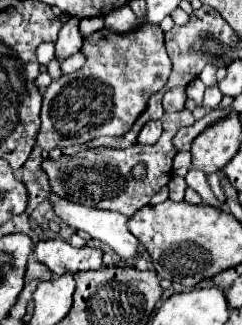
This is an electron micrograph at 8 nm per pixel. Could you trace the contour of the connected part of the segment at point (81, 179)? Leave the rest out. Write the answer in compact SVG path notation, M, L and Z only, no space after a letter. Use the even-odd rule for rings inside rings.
M183 109L179 113L165 113L163 115L163 135L155 145L133 145L127 149L111 149L111 147L97 147L89 151L81 151L75 155L61 155L61 159L51 161L43 159L41 169L49 177L49 187L55 195L65 197L67 201L87 205L93 209L103 211L119 211L127 217L131 217L137 209L145 207L149 199L171 179L171 165L175 157L175 147L171 139L181 127L193 125L191 111ZM135 165L145 165L145 177L137 179L133 177L131 169Z

